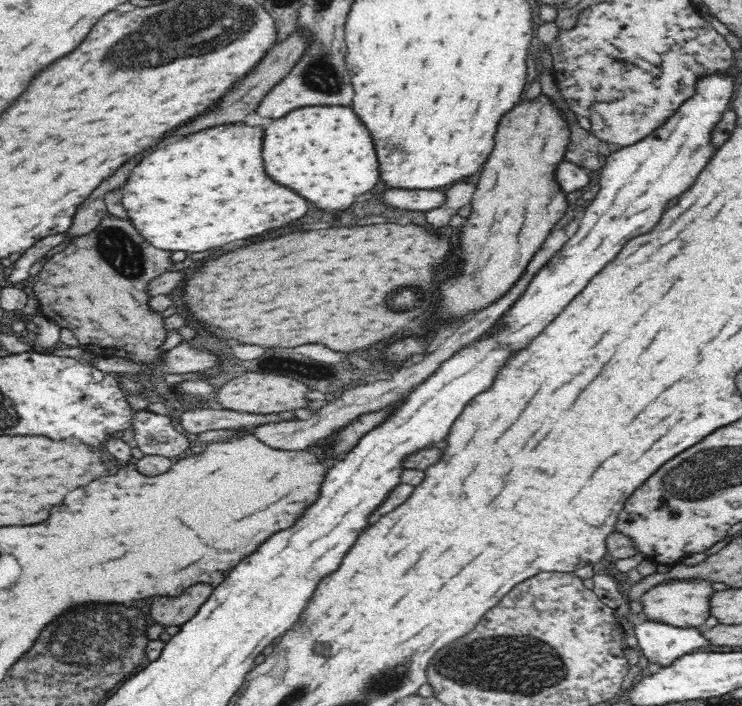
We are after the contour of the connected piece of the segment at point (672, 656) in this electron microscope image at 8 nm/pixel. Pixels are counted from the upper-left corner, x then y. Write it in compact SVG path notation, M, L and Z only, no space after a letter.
M648 620L639 626L634 625L638 644L642 648L641 653L649 662L660 666L672 666L677 658L708 645L702 629L678 628Z

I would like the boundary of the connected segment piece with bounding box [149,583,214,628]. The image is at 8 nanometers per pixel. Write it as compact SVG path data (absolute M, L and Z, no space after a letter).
M194 584L184 594L176 598L160 596L152 602L150 619L155 622L155 627L181 627L189 622L201 610L206 600L211 598L214 587L211 584Z

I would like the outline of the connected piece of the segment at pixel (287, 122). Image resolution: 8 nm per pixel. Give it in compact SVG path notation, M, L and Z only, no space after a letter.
M306 106L284 120L258 120L264 126L264 166L274 182L284 184L322 210L346 210L354 198L378 182L378 160L370 132L350 106Z

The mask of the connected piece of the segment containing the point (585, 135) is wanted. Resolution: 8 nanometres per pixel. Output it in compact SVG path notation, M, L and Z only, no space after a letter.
M570 124L570 144L564 160L574 162L588 172L602 168L610 154L608 143L579 125Z

